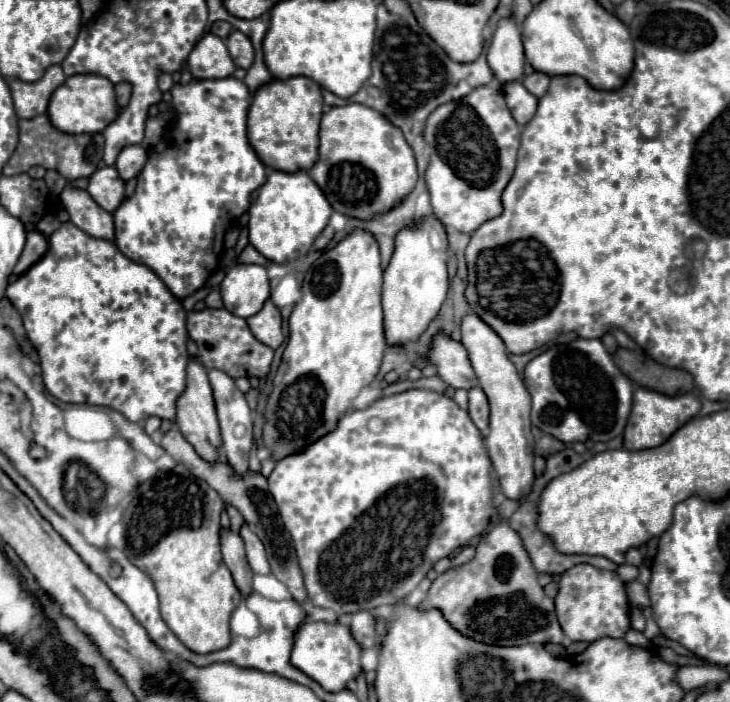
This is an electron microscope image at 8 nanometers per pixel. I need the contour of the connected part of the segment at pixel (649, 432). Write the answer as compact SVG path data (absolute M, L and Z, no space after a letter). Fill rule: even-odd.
M636 387L634 389L634 407L632 407L626 431L624 431L624 445L630 451L658 447L676 429L680 429L688 419L698 415L698 411L700 411L700 401L694 393L668 397L668 395L660 395L658 391L652 391L652 389L646 389L646 387Z

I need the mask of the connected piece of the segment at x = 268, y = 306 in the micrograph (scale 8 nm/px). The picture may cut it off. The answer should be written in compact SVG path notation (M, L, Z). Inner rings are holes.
M266 301L264 307L246 319L248 321L248 327L252 331L252 335L262 341L264 345L276 349L284 343L284 333L282 333L282 315L280 315L280 309L272 303L272 301Z

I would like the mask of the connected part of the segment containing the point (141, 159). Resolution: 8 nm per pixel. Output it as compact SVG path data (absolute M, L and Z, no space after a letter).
M130 145L130 147L120 151L120 155L116 159L116 171L120 173L120 177L124 181L134 179L142 171L146 157L148 157L146 149L142 149L140 145Z

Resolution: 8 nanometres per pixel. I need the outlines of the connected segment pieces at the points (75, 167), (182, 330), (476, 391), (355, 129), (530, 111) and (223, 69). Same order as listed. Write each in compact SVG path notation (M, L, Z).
M38 115L32 119L20 119L20 143L10 157L10 161L4 165L4 175L20 175L26 173L30 167L40 165L44 169L56 169L62 177L68 181L90 177L98 163L102 161L102 135L66 135L52 127L48 115Z
M68 221L68 223L62 223L62 227L48 237L46 255L38 263L34 263L24 275L20 275L18 281L8 285L6 297L12 301L12 305L22 315L26 335L38 351L44 387L48 389L50 395L54 395L56 399L60 399L64 403L86 403L86 405L100 405L100 407L106 405L106 407L122 413L132 423L142 423L144 419L148 419L152 415L156 415L160 419L168 419L172 423L176 421L176 399L180 397L180 393L186 387L186 363L188 363L188 357L190 357L188 351L186 351L186 339L188 339L186 311L184 311L182 303L164 287L160 277L152 269L130 261L126 255L122 255L116 249L116 245L112 241L94 239L94 237L86 235L84 231L80 231L74 223Z
M472 387L468 391L468 397L470 397L470 405L468 405L468 413L470 413L470 419L474 421L474 425L486 435L488 433L488 419L490 419L490 405L488 405L488 399L486 399L486 393L480 389L480 387Z
M360 103L324 111L318 161L308 169L308 175L318 183L336 211L358 219L370 219L374 213L388 211L400 203L418 181L414 153L402 131L388 123L378 111Z
M520 81L504 83L504 97L518 125L526 125L532 119L532 115L536 113L538 99Z
M206 33L192 49L188 57L188 67L194 79L222 79L230 77L236 69L226 43L212 33Z

